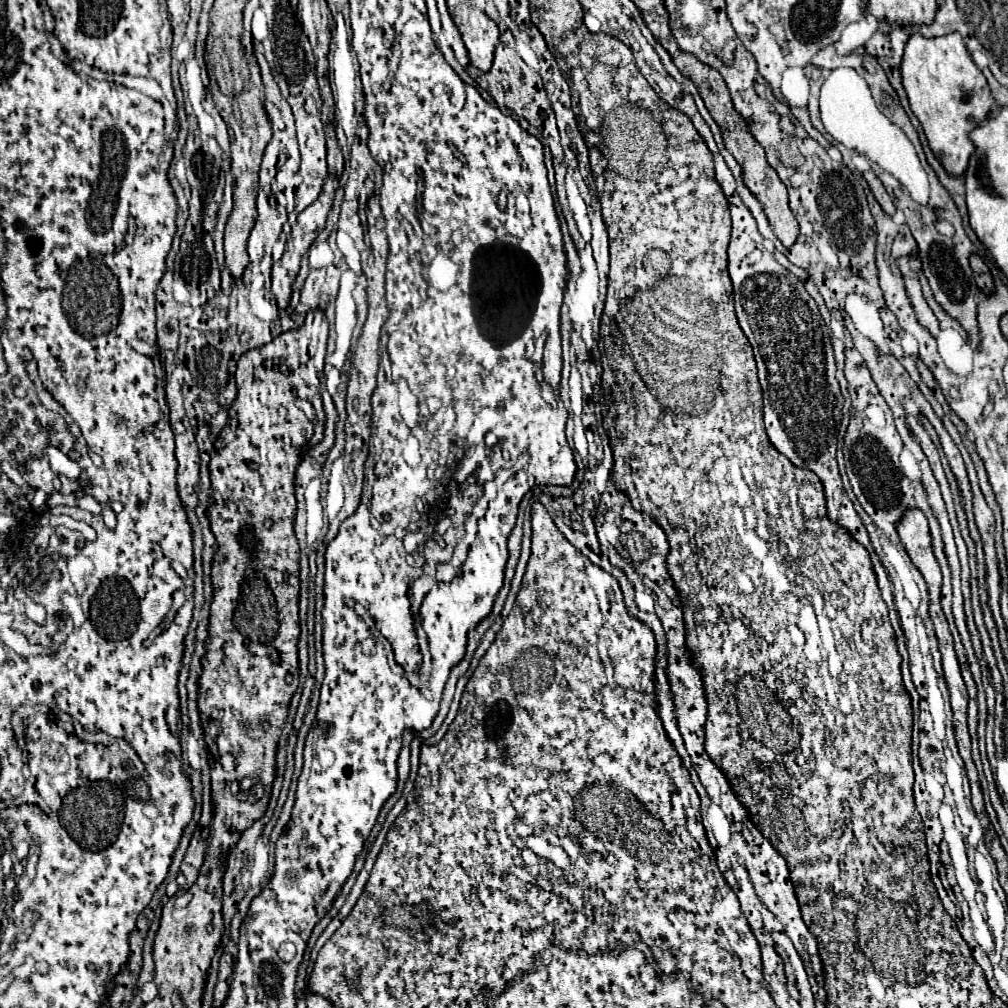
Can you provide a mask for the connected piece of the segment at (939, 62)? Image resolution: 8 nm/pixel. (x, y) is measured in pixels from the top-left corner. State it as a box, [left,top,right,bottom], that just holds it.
[901,32,993,176]

